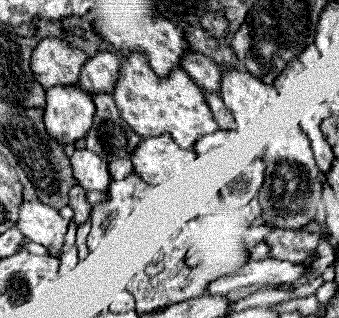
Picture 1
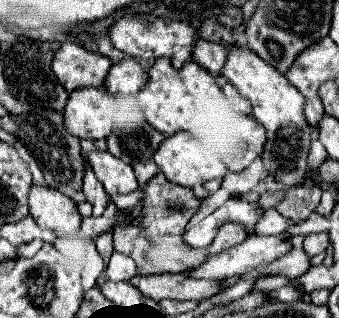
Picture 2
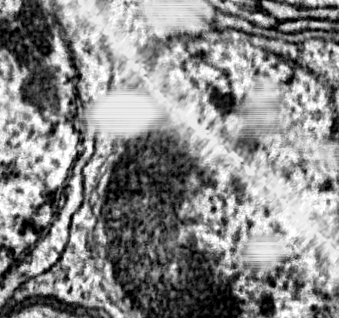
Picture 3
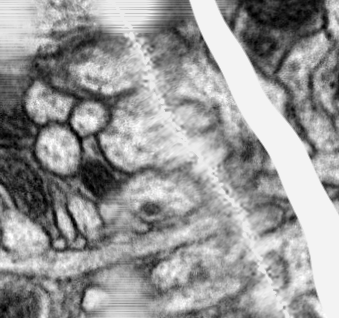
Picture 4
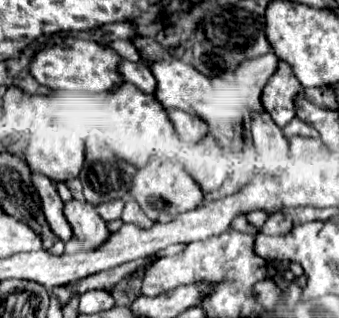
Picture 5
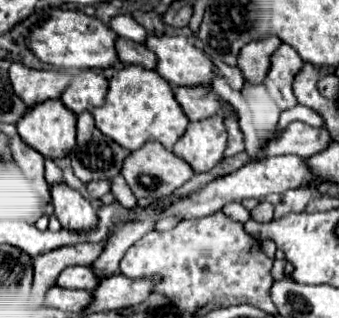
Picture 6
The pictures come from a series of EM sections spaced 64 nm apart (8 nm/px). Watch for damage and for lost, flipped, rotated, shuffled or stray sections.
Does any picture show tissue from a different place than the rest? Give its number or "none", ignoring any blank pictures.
3

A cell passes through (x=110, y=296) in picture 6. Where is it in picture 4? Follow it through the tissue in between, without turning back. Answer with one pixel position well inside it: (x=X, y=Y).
(x=180, y=301)

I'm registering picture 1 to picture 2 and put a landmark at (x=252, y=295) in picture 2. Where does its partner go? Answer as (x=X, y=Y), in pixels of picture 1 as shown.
(x=245, y=317)

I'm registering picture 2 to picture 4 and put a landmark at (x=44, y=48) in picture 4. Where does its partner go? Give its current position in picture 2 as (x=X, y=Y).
(x=74, y=14)

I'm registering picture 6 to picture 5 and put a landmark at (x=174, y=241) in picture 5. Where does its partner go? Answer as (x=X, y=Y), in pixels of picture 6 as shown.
(x=157, y=221)

